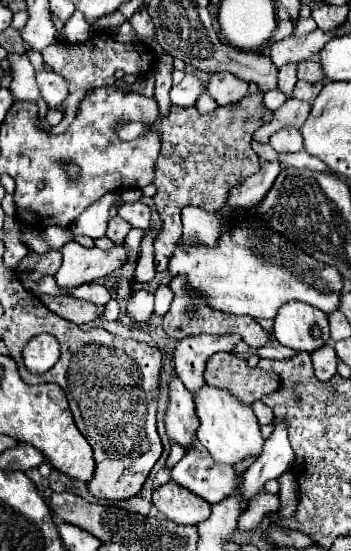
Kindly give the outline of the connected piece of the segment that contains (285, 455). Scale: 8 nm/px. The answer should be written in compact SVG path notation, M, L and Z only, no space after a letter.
M279 420L275 422L275 430L271 438L265 440L263 452L243 476L245 478L245 484L243 484L245 502L249 502L257 494L257 490L265 486L267 480L277 478L283 472L287 472L293 460L295 460L295 454L287 438L287 422Z

